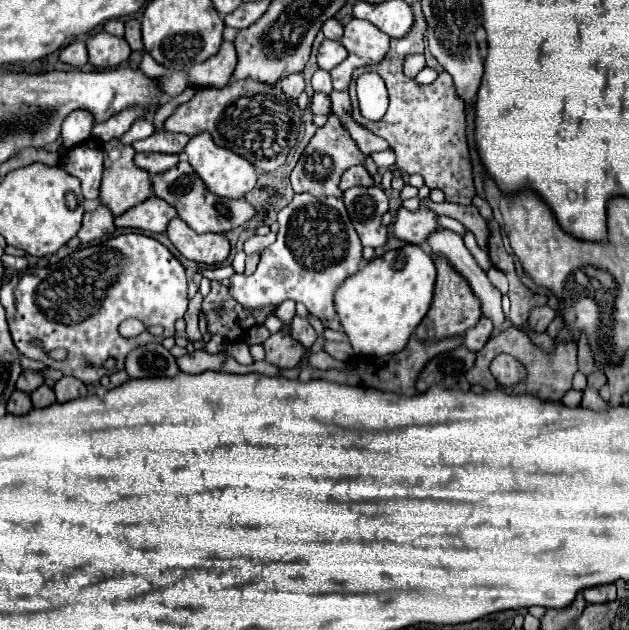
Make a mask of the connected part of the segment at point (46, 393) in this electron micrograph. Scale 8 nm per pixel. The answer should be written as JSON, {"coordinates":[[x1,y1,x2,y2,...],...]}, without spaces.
{"coordinates":[[40,385,36,391,32,391,32,393,30,393,30,397,32,397,34,407,46,407,46,405,56,403,54,391,52,391,48,385]]}

